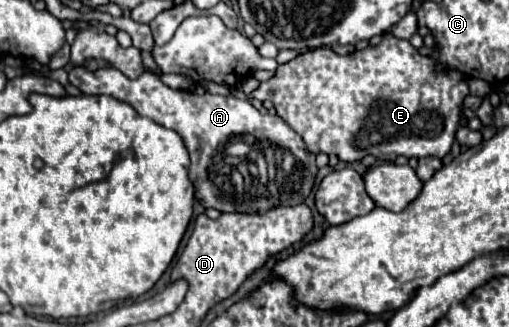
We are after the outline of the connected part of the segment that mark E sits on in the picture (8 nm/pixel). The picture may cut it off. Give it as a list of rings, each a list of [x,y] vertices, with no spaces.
[[[386,33],[382,37],[382,41],[376,45],[376,47],[366,47],[362,51],[354,51],[350,55],[338,55],[334,53],[332,49],[316,49],[316,51],[308,51],[308,53],[300,53],[296,59],[284,63],[278,67],[276,75],[270,79],[270,81],[264,81],[260,83],[260,87],[250,95],[254,99],[260,99],[260,101],[272,101],[278,115],[304,139],[304,143],[308,145],[308,149],[312,153],[326,153],[326,155],[338,155],[340,161],[346,161],[346,163],[354,163],[354,161],[360,161],[362,157],[366,155],[374,155],[378,161],[394,161],[398,155],[404,155],[404,157],[438,157],[442,159],[444,155],[448,155],[454,139],[456,139],[456,131],[458,131],[458,119],[460,119],[460,105],[464,101],[464,97],[468,95],[468,81],[462,73],[458,71],[452,71],[452,73],[446,73],[442,67],[438,67],[430,57],[424,57],[418,53],[418,49],[414,49],[410,45],[410,41],[402,41],[402,39],[396,39],[392,37],[390,33]]]

